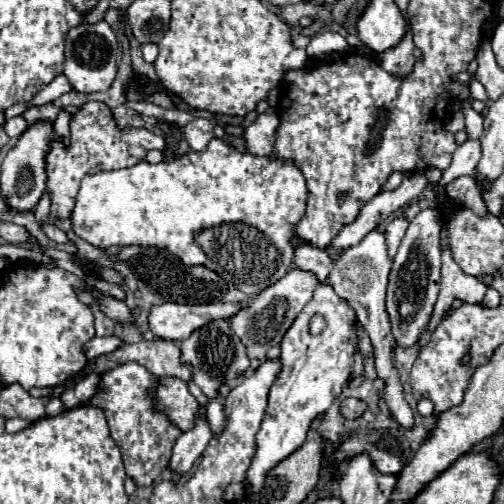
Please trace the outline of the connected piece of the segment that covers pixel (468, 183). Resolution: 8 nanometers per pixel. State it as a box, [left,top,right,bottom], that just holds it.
[446,176,488,216]

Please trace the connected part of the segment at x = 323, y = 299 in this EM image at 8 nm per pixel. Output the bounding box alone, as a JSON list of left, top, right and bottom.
[246,284,358,500]

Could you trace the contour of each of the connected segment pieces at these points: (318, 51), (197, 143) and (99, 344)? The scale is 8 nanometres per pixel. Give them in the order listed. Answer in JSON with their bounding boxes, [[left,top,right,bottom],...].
[[306,30,350,58],[184,118,214,150],[84,336,122,360]]

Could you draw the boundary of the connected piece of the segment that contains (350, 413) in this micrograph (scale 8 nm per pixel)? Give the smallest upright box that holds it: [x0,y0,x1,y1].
[340,398,366,420]

